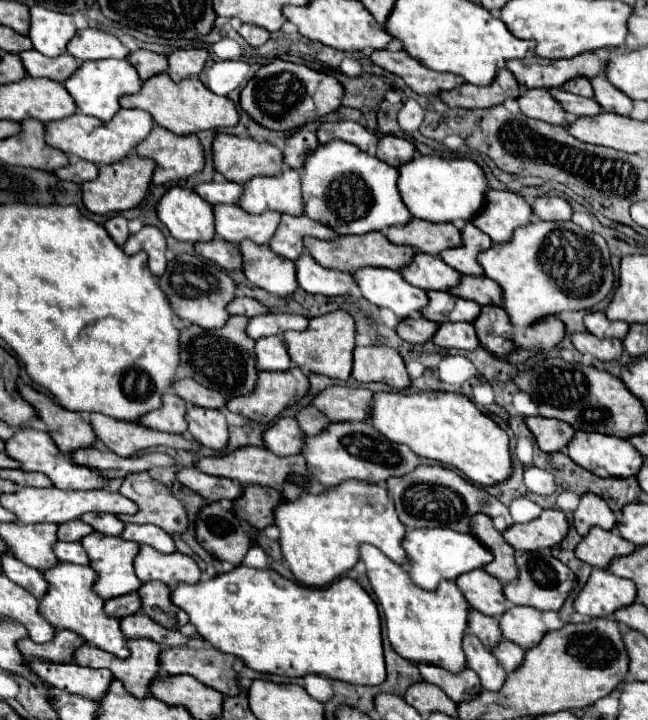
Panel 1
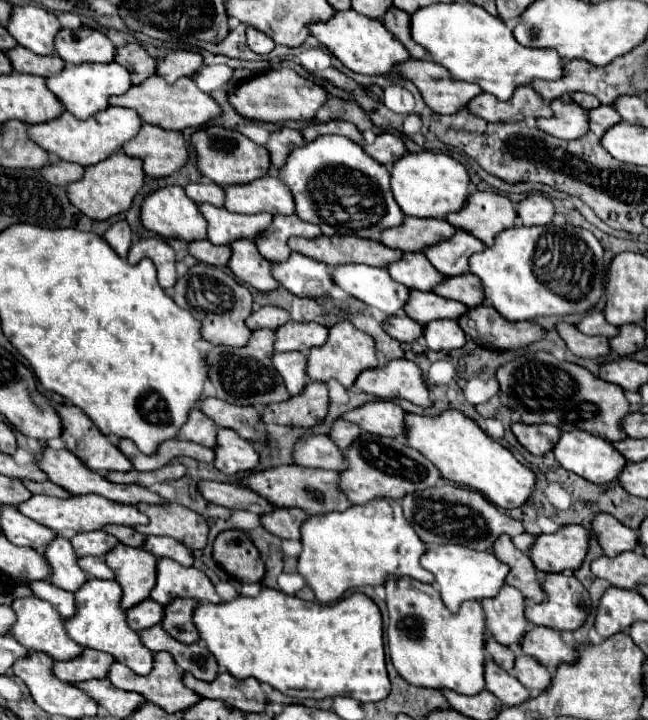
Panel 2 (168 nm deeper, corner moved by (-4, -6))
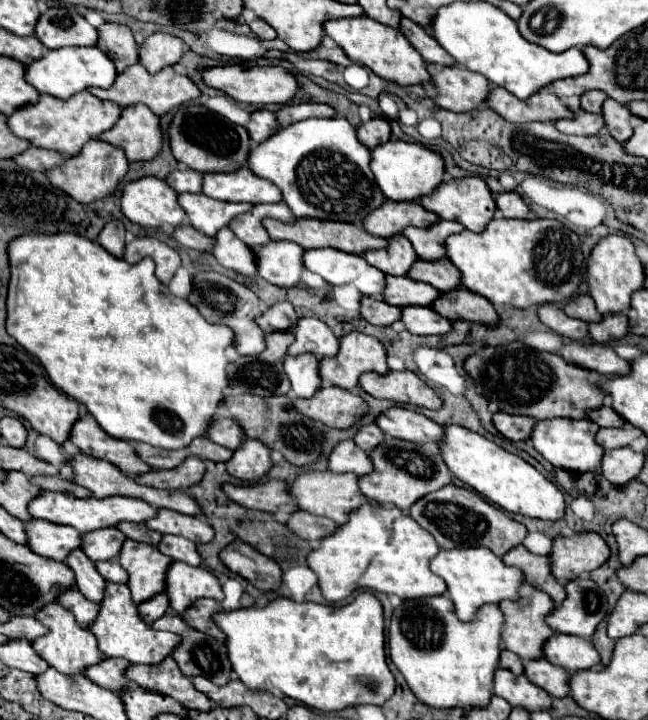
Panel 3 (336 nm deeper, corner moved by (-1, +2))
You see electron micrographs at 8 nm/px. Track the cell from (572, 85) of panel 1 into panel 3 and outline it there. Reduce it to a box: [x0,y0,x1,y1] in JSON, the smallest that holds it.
[580,91,606,113]

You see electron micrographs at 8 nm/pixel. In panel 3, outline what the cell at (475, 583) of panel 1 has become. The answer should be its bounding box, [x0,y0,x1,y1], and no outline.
[498,583,554,659]

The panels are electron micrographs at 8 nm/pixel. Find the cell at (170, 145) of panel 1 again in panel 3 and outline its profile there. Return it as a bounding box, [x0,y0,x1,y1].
[100,105,162,161]

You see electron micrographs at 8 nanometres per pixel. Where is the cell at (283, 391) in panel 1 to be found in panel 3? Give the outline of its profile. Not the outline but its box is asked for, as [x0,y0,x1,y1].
[294,385,368,429]

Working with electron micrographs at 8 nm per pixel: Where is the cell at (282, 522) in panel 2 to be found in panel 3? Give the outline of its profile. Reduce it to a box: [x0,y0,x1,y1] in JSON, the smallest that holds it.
[286,511,336,541]

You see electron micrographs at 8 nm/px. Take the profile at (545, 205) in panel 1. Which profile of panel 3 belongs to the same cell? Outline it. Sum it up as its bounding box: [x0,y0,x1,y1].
[496,191,530,219]

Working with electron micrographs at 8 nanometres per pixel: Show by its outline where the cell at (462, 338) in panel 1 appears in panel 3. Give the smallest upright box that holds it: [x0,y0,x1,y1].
[402,307,452,335]

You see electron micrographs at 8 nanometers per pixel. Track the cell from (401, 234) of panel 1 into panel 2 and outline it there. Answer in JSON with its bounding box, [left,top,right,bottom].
[381,217,455,251]

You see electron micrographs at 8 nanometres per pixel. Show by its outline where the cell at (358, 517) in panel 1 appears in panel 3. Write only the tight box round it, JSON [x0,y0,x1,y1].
[308,503,444,603]

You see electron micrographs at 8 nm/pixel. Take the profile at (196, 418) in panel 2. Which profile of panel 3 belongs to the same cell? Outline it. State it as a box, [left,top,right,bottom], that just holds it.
[206,417,242,449]

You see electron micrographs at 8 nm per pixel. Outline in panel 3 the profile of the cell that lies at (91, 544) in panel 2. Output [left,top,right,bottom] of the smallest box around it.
[82,527,124,561]

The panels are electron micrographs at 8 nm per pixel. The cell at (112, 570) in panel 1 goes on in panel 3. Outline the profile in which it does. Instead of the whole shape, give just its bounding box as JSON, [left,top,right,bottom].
[118,539,172,605]

